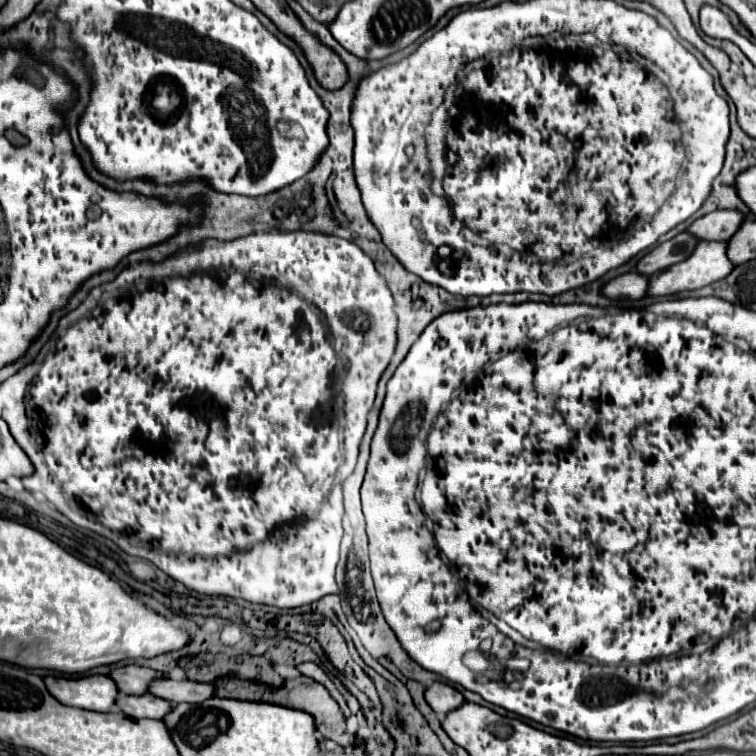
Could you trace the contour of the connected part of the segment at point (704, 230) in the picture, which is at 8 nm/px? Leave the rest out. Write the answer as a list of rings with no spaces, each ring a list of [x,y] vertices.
[[[719,209],[697,219],[689,231],[703,241],[729,241],[745,221],[745,213],[739,209]]]

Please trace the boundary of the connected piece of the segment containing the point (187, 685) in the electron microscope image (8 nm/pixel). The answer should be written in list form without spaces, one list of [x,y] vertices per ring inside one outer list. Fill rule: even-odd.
[[[165,679],[165,681],[155,681],[149,687],[149,693],[163,697],[171,703],[201,703],[207,699],[213,699],[213,685],[209,683],[195,683],[189,679]]]

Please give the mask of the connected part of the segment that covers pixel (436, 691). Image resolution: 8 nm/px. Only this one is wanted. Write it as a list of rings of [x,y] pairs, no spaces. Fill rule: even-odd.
[[[433,683],[425,691],[425,699],[439,717],[445,717],[447,713],[451,713],[453,709],[459,709],[465,703],[465,697],[455,687],[445,683]]]

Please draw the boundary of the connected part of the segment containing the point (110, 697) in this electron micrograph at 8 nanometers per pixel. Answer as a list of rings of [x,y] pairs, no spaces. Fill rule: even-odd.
[[[91,675],[79,679],[45,677],[45,685],[49,693],[55,695],[55,699],[63,705],[89,711],[111,711],[119,695],[115,681],[105,675]]]

